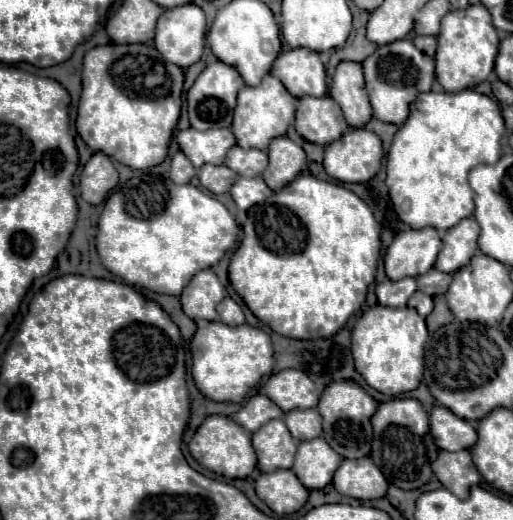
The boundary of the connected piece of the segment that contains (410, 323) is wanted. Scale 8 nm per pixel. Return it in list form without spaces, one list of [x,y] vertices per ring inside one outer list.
[[[374,305],[362,313],[352,329],[352,357],[356,371],[372,389],[384,395],[396,397],[408,393],[420,385],[425,367],[424,347],[429,337],[425,318],[414,309]]]

